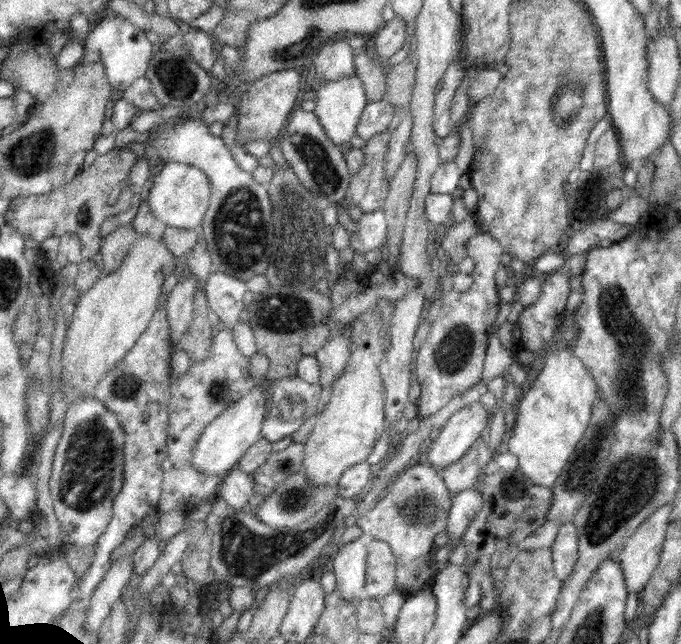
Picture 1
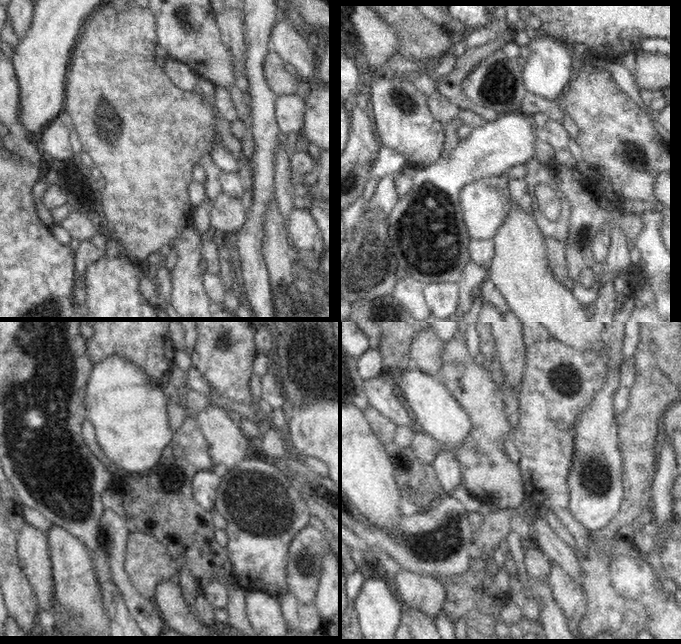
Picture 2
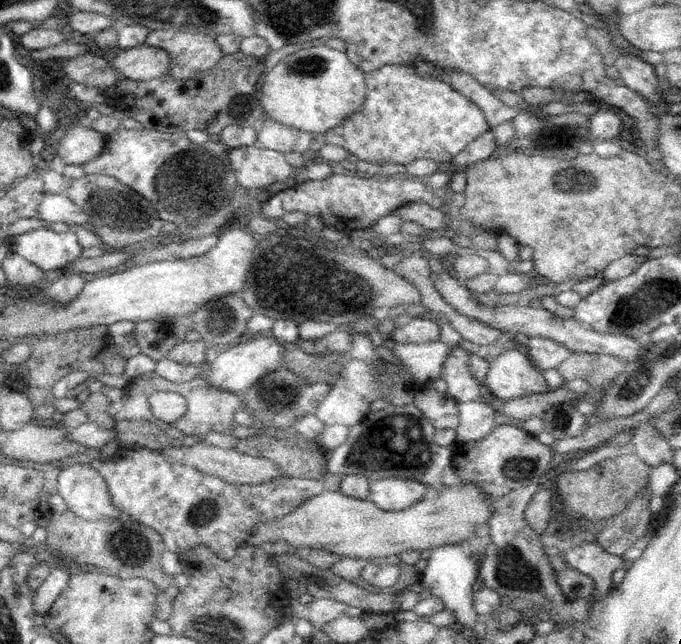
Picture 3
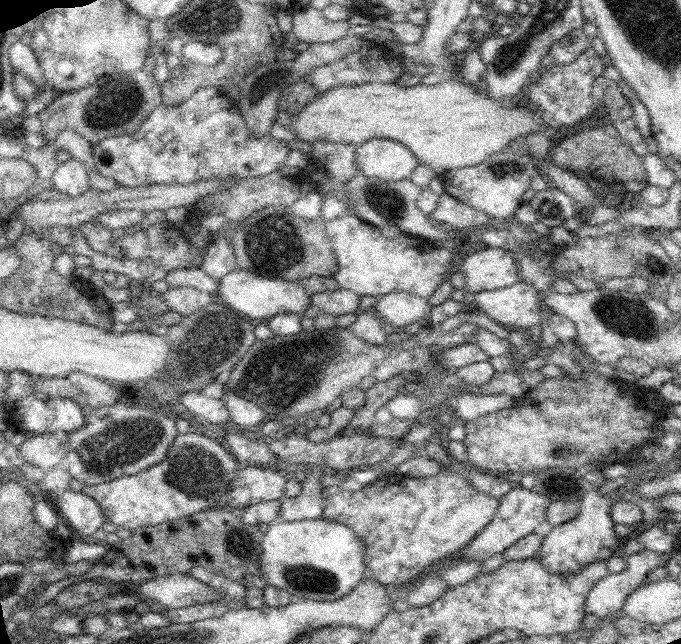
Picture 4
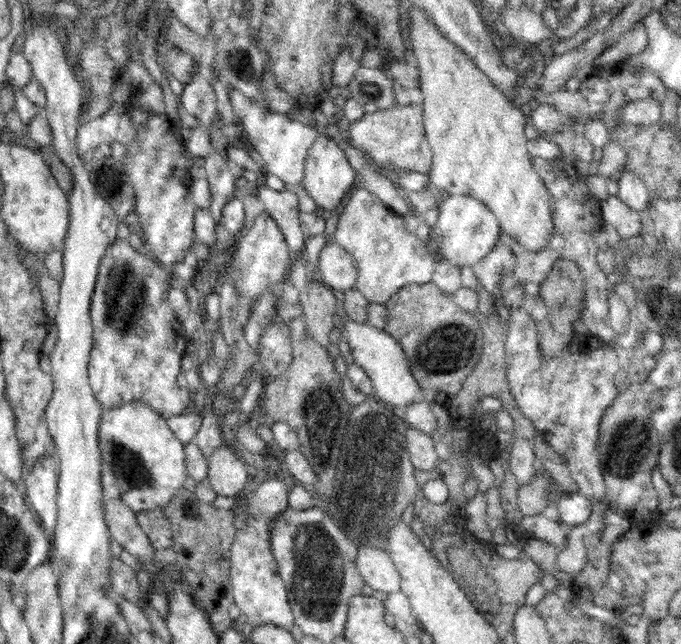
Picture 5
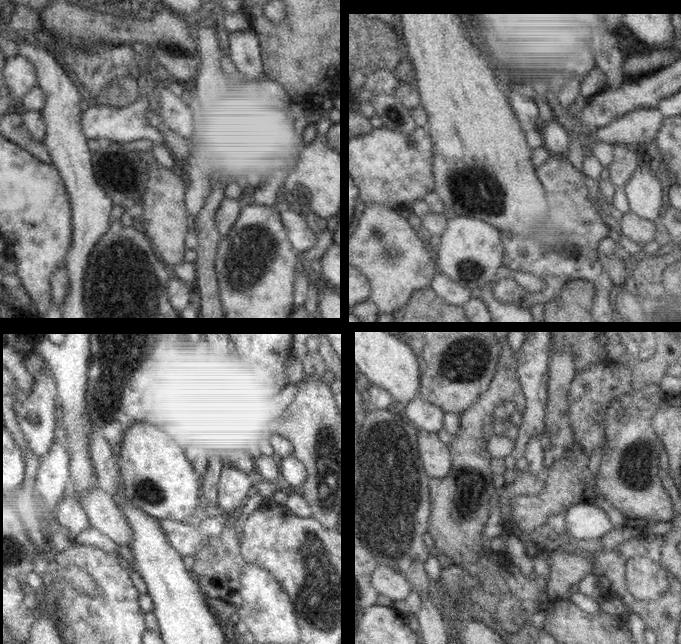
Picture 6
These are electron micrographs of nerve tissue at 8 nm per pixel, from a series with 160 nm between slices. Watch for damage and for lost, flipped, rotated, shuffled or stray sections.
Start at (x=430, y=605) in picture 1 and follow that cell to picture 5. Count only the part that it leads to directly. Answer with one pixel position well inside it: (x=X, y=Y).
(x=278, y=641)

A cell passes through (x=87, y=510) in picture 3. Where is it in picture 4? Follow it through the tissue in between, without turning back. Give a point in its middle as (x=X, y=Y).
(x=71, y=179)

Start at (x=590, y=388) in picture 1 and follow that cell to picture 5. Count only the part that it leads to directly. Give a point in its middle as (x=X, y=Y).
(x=148, y=461)

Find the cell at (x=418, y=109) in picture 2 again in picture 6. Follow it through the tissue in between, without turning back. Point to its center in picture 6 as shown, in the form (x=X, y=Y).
(x=390, y=169)

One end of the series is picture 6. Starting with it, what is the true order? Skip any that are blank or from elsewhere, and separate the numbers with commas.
6, 5, 4, 3, 2, 1

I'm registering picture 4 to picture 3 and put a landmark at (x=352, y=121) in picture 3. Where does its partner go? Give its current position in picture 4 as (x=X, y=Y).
(x=361, y=522)

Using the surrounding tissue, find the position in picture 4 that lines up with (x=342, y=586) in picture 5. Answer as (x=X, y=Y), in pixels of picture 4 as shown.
(x=97, y=426)

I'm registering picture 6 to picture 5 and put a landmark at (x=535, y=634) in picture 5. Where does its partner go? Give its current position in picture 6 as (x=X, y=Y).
(x=549, y=643)

